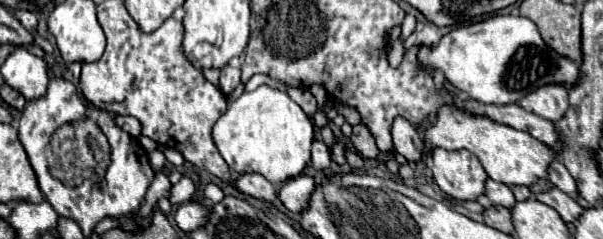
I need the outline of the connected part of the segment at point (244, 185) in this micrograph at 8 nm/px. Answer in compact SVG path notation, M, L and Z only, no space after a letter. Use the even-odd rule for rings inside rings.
M243 173L239 175L239 179L235 181L235 187L253 197L253 199L263 199L263 201L273 201L277 197L277 191L275 191L275 185L269 183L263 175L259 173Z

